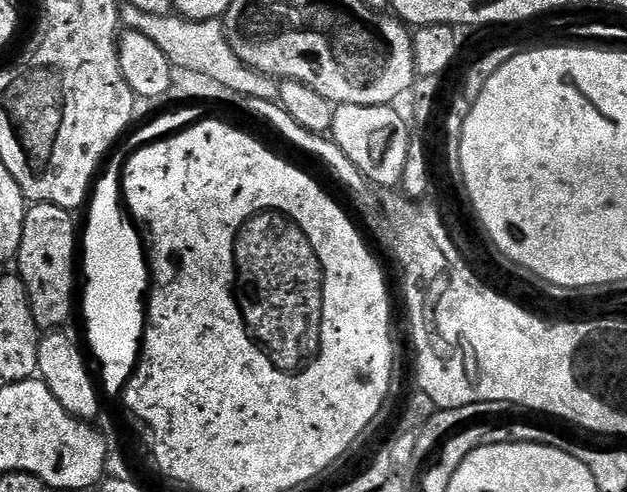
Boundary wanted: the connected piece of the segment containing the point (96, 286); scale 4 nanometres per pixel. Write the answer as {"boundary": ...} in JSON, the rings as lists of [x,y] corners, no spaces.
{"boundary":[[[107,169],[96,178],[92,186],[91,200],[87,205],[89,222],[85,229],[83,225],[85,333],[89,336],[89,345],[93,348],[98,363],[101,364],[99,381],[104,392],[106,389],[111,396],[120,398],[141,355],[141,342],[147,324],[146,301],[151,289],[151,274],[142,234],[123,208],[118,170]]]}

